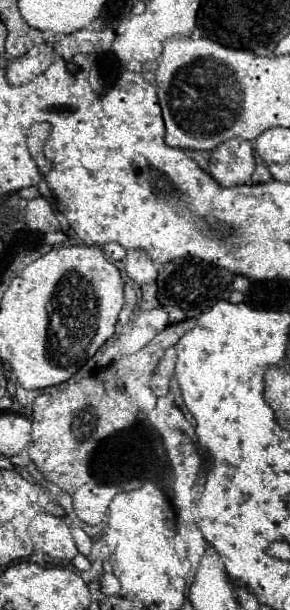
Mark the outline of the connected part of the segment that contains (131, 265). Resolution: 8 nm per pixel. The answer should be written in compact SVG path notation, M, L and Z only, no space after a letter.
M142 249L130 251L124 257L124 263L126 263L126 273L134 283L146 285L146 283L156 279L156 267L146 251L142 251Z

